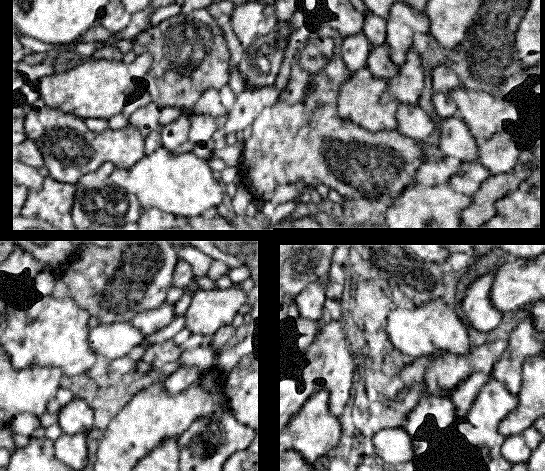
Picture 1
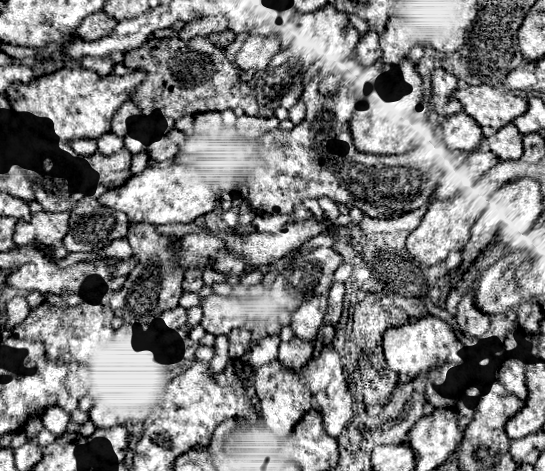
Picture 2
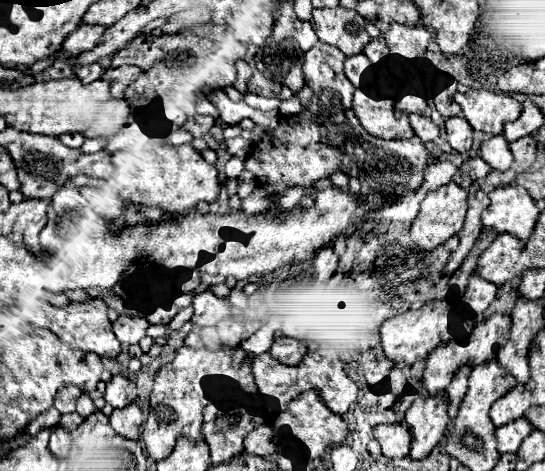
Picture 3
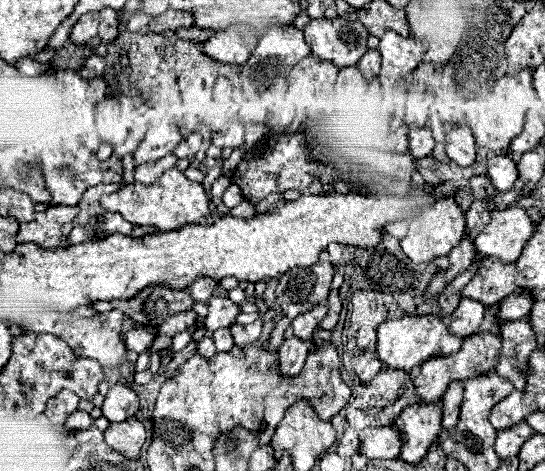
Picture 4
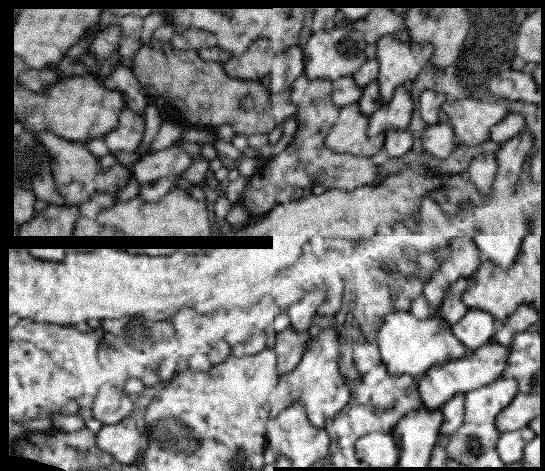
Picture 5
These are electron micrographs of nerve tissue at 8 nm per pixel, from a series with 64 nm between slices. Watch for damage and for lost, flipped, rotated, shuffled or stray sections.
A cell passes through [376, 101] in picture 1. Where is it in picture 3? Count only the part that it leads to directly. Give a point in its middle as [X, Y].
[375, 114]

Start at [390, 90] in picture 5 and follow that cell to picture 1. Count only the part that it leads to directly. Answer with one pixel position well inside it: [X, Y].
[405, 20]

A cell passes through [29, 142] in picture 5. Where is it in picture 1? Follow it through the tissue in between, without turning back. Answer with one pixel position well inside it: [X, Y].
[26, 153]

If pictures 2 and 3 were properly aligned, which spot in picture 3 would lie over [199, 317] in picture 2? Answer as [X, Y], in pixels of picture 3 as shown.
[192, 310]

